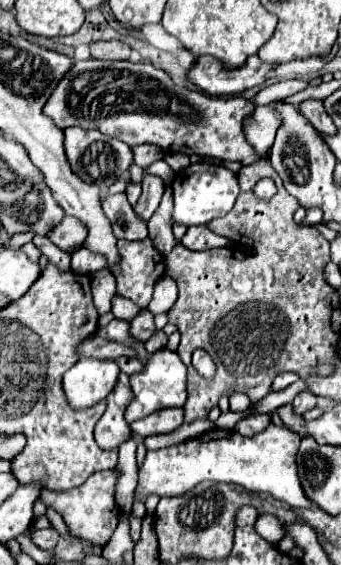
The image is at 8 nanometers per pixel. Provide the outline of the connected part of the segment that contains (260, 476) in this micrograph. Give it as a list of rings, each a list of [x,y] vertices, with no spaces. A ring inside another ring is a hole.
[[[269,424],[261,434],[251,438],[237,434],[235,430],[221,430],[213,428],[205,434],[163,448],[155,452],[147,452],[145,462],[139,470],[139,486],[135,490],[135,500],[147,500],[149,494],[159,496],[181,496],[199,482],[213,480],[213,482],[227,482],[239,484],[249,492],[267,492],[273,498],[295,506],[295,508],[309,508],[313,506],[305,496],[299,478],[295,456],[299,450],[301,438],[287,430],[285,426]]]

